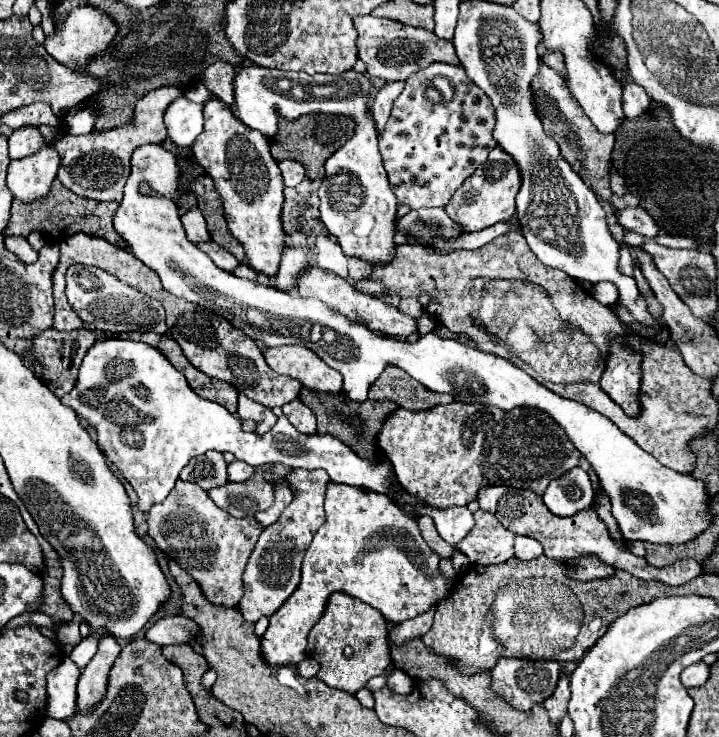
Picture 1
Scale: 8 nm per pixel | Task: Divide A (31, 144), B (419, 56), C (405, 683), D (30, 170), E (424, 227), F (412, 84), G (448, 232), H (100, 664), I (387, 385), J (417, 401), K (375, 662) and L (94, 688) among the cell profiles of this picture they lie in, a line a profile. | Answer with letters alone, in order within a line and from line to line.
A
B
C
D
E G
F
H L
I J
K

